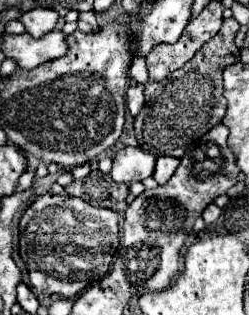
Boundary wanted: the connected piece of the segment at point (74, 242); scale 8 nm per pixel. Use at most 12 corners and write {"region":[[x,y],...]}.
{"region":[[47,193],[19,223],[31,285],[77,297],[107,275],[119,215]]}

